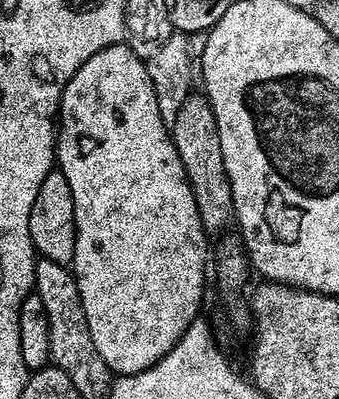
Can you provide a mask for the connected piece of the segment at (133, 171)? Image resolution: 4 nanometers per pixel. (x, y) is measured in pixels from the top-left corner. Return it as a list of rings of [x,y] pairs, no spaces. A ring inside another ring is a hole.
[[[126,42],[115,43],[111,47],[101,49],[101,53],[93,53],[93,57],[89,57],[89,61],[85,61],[85,65],[81,65],[81,69],[77,69],[77,73],[73,73],[73,77],[69,81],[69,85],[65,85],[63,96],[59,102],[58,118],[61,122],[57,127],[55,157],[57,160],[58,170],[65,173],[65,181],[69,181],[69,189],[73,189],[73,205],[75,206],[75,261],[73,264],[73,274],[75,277],[75,284],[79,290],[79,305],[83,308],[85,321],[89,325],[89,337],[93,337],[93,345],[97,345],[97,353],[101,353],[101,361],[105,361],[105,365],[109,365],[109,369],[116,376],[141,373],[145,369],[149,369],[153,365],[157,365],[157,361],[161,361],[161,357],[165,357],[169,354],[177,345],[177,341],[181,341],[183,339],[185,329],[189,329],[189,325],[194,319],[200,318],[201,311],[199,311],[199,306],[203,303],[203,278],[205,278],[206,275],[208,278],[209,275],[209,247],[207,251],[209,236],[201,225],[201,217],[197,213],[197,201],[193,201],[193,189],[187,180],[185,165],[181,165],[181,157],[177,153],[177,149],[171,140],[171,132],[168,124],[163,122],[161,109],[157,109],[157,93],[153,93],[153,81],[149,81],[146,62],[137,53],[133,53],[133,49]]]

